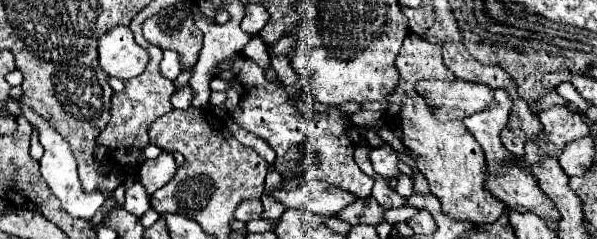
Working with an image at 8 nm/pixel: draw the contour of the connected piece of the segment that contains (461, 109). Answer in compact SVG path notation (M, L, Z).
M424 80L416 88L418 92L422 92L428 104L436 108L440 120L462 120L490 108L494 102L494 90L488 84L476 84L466 80L456 80L452 84L440 80Z

